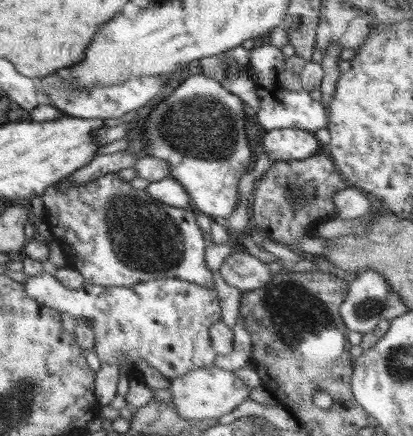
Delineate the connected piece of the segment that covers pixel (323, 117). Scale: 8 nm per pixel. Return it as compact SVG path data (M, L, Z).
M263 44L249 51L246 69L254 82L259 95L259 124L267 131L280 128L299 128L307 132L319 132L328 125L327 111L323 104L309 95L309 91L301 86L299 74L289 71L285 64L285 56L277 46Z

